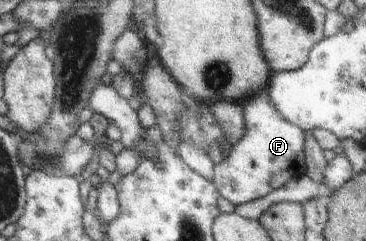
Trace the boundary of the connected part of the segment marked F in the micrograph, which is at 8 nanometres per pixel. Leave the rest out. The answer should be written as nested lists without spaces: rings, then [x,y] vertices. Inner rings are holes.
[[[263,88],[257,94],[243,104],[243,116],[247,120],[244,135],[225,153],[224,161],[214,166],[213,184],[223,198],[235,205],[263,198],[290,179],[308,173],[304,157],[305,131],[280,118],[269,100],[268,89]]]

